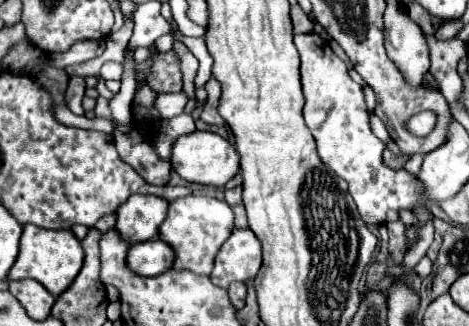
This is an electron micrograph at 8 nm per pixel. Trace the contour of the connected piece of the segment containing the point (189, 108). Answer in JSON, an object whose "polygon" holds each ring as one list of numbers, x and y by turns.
{"polygon":[[175,42,173,50,180,60,180,69,183,77,183,91,189,97,184,112,190,114,194,111,196,106,194,78,198,71,199,62,183,43]]}

